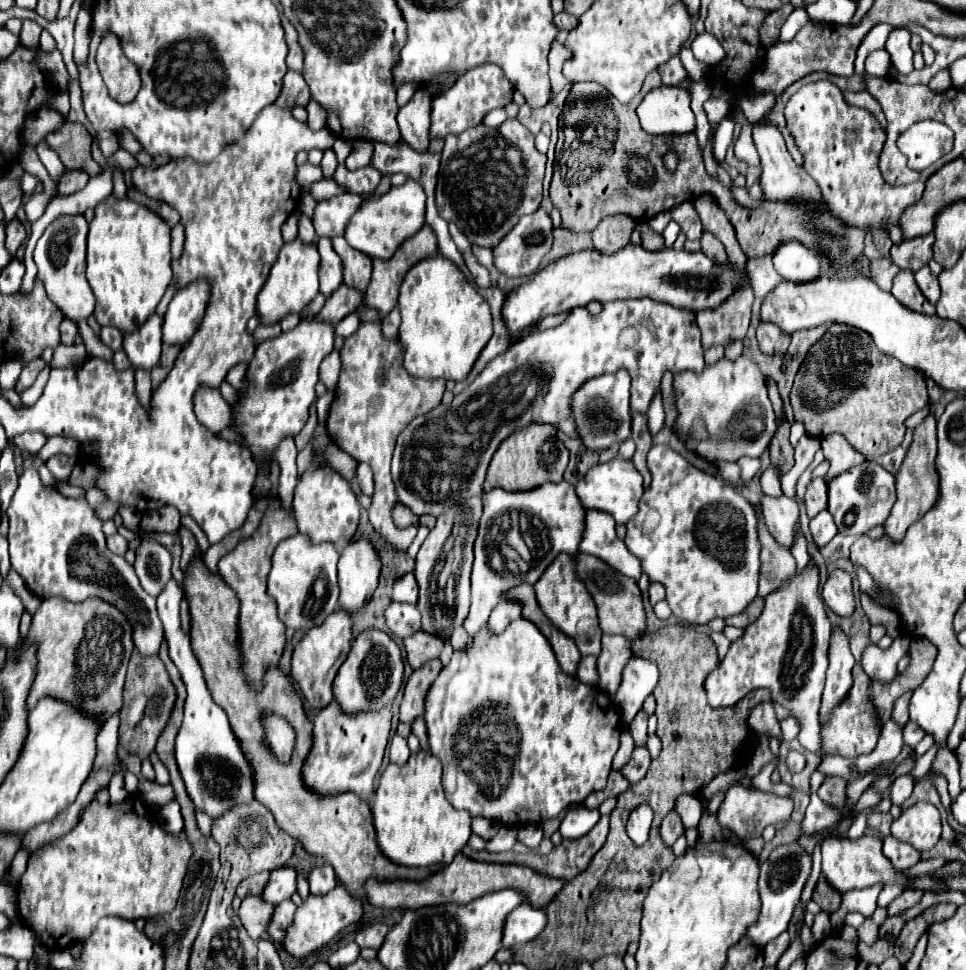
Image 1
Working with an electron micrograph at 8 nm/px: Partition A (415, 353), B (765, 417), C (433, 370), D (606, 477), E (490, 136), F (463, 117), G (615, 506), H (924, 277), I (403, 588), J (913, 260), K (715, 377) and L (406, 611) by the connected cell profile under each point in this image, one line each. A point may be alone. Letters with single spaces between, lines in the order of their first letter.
A C
B K
D G
E
F
H
I
J
L

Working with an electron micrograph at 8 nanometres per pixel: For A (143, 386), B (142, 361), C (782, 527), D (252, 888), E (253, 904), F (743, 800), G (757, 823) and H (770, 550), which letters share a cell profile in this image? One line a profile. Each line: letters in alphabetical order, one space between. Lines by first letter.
A
B
C
D
E
F G
H

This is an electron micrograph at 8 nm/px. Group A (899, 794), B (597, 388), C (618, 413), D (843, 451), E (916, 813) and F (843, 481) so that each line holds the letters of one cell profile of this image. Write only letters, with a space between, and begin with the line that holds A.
A
B C
D
E
F

